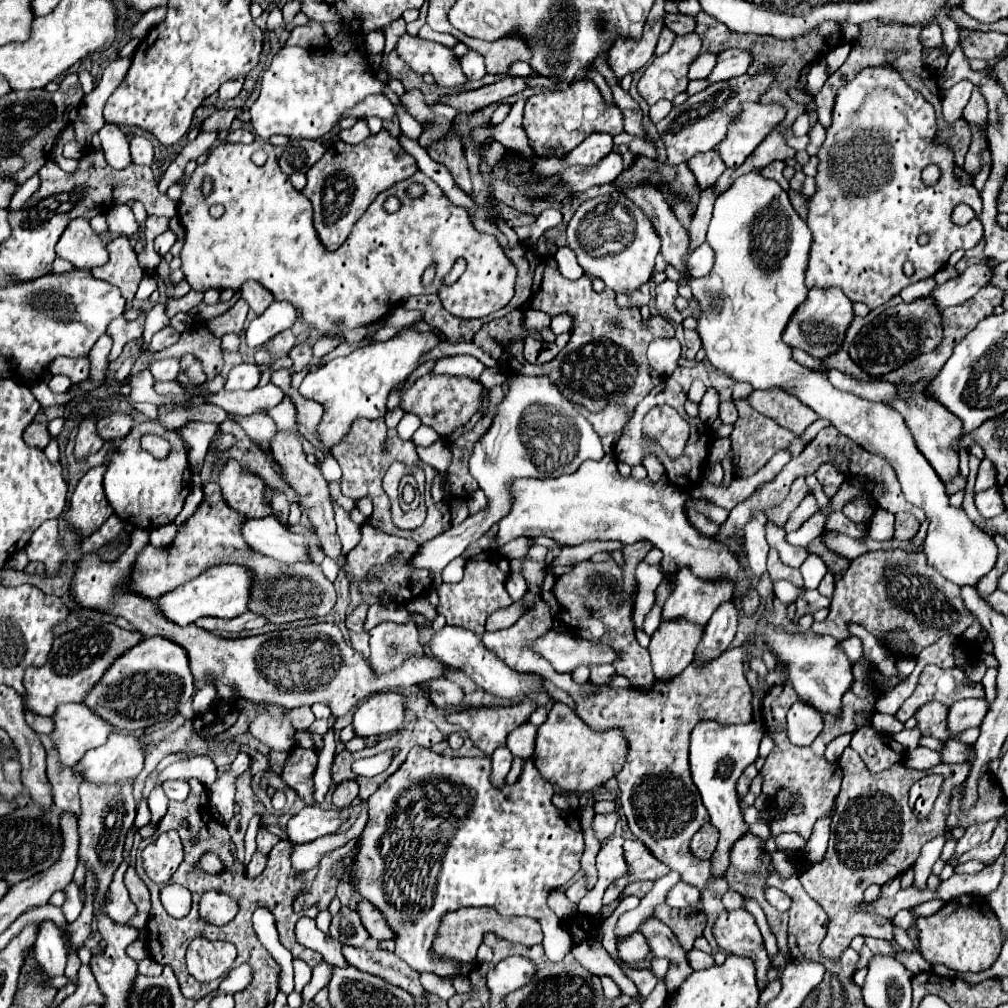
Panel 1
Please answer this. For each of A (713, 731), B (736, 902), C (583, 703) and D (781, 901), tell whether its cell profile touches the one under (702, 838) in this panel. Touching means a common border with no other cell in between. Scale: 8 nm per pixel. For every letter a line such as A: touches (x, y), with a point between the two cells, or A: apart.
A: touches (717, 839)
B: apart
C: touches (690, 844)
D: apart

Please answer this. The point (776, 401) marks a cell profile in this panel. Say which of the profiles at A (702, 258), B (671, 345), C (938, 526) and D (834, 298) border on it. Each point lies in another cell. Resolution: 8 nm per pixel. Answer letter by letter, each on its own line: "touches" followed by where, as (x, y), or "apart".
A: apart
B: apart
C: touches (791, 396)
D: apart

